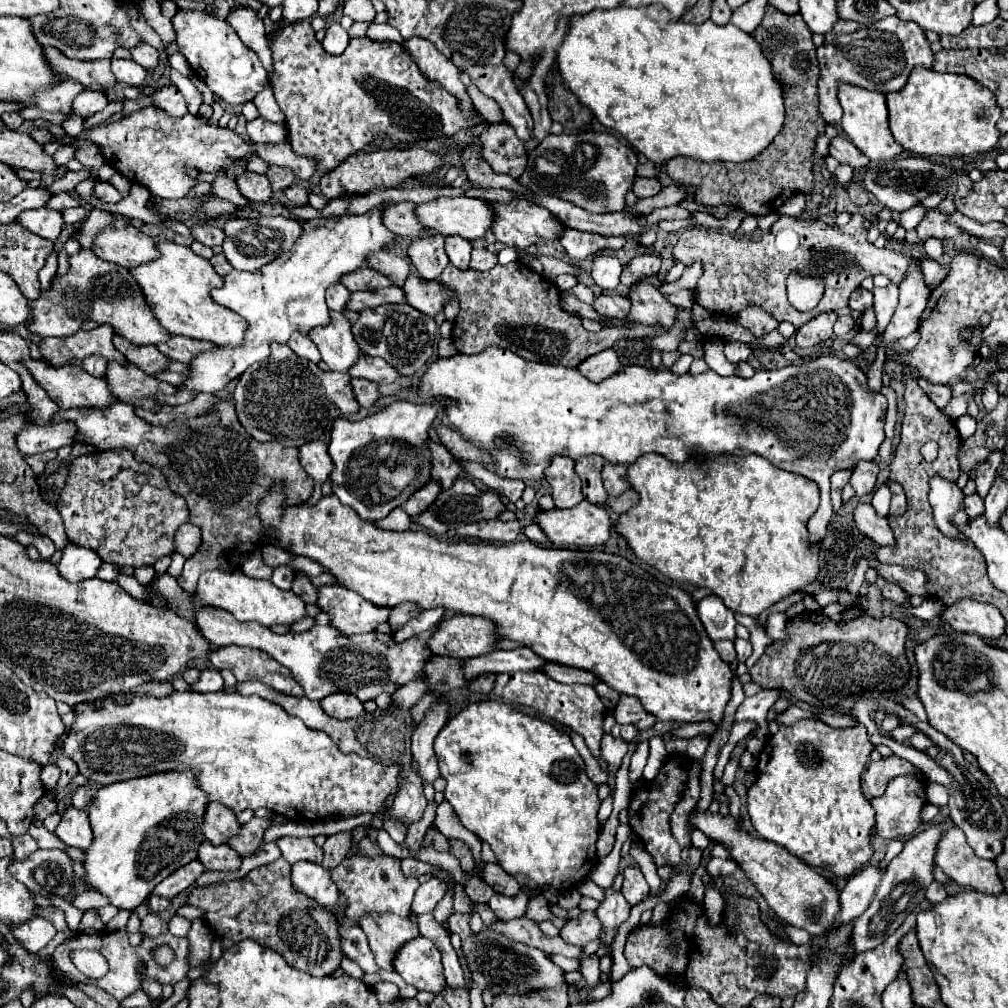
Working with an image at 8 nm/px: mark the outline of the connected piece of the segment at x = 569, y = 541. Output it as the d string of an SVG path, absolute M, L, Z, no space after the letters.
M583 500L581 504L561 510L541 510L533 516L535 524L545 532L545 536L559 548L591 548L591 546L601 546L609 540L611 536L611 518L609 512L597 504L591 504Z

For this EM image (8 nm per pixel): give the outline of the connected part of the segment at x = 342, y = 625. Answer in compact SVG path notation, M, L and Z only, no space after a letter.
M333 584L317 590L317 606L329 614L331 626L339 630L339 634L363 634L373 632L377 624L387 622L391 610L379 610L377 606L369 606L359 594Z

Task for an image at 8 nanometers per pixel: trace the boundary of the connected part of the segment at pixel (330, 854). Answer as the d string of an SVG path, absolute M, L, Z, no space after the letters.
M341 832L341 834L329 836L325 840L325 844L323 844L323 860L321 860L321 866L325 870L333 870L347 856L349 848L351 848L351 832Z

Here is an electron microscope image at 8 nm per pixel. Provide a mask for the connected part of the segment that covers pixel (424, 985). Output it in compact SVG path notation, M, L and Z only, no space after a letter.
M417 936L397 950L393 958L393 970L417 990L439 994L439 990L445 986L441 952L425 936Z

